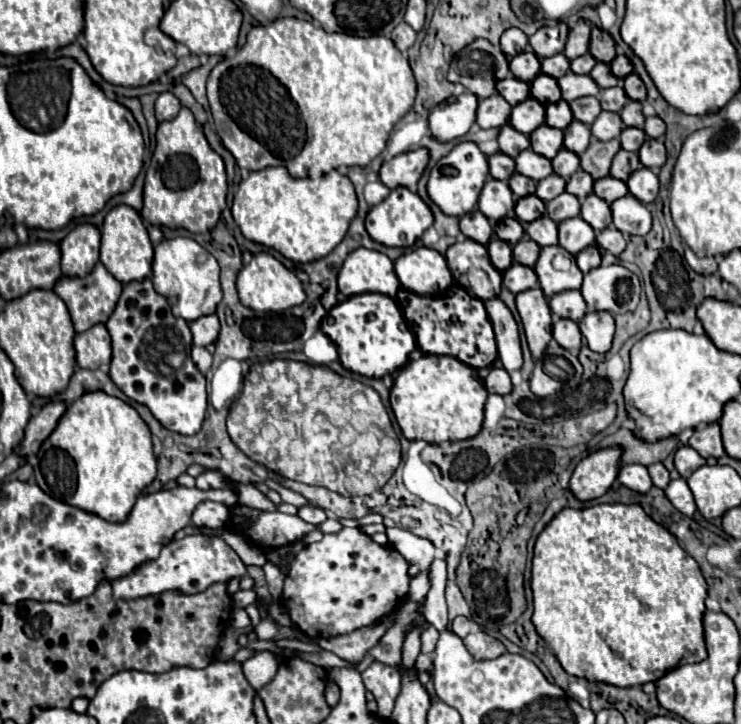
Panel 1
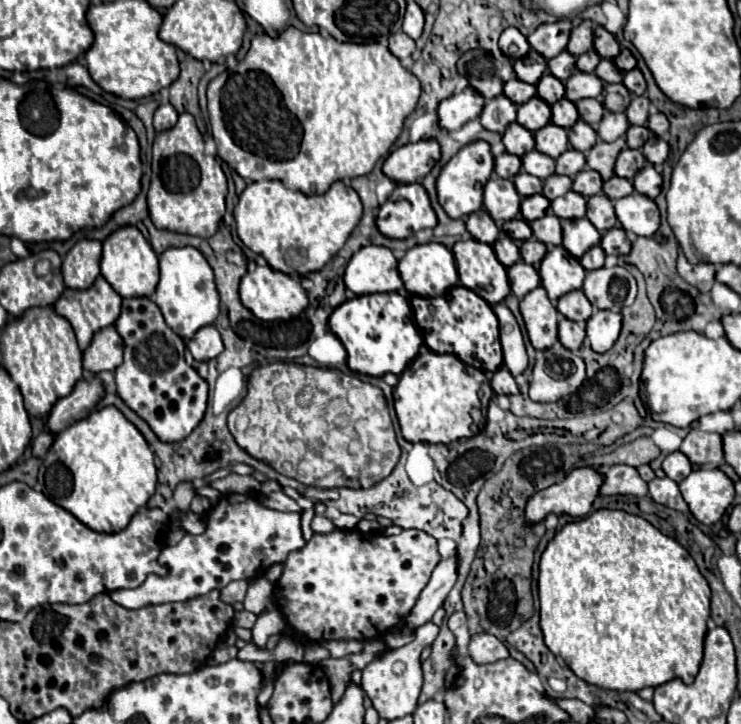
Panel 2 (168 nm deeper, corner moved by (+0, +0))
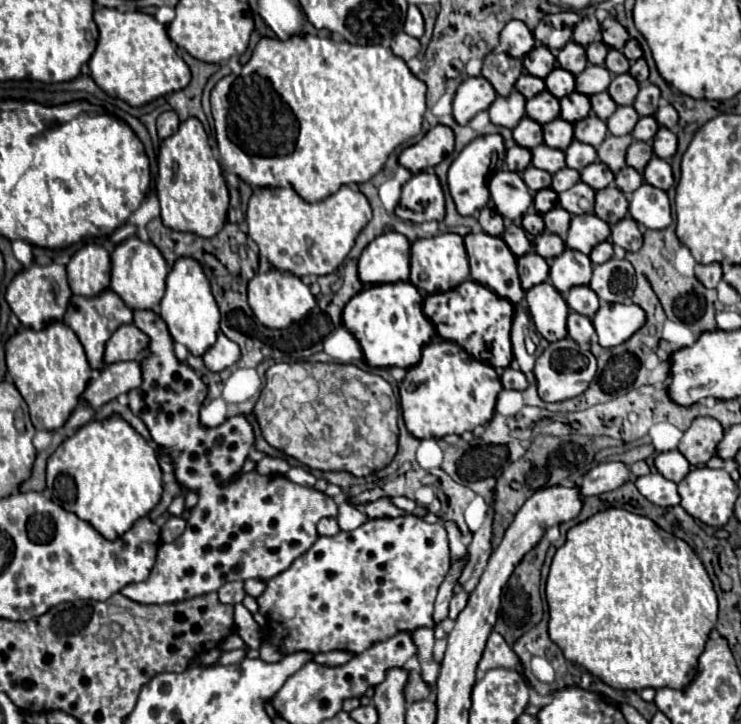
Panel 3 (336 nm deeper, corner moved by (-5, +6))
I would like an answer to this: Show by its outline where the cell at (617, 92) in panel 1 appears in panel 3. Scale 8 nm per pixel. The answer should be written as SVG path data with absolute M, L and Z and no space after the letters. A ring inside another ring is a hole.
M619 74L619 76L613 76L607 92L611 94L611 98L619 106L633 104L635 102L635 96L639 92L639 84L637 84L637 80L631 74Z

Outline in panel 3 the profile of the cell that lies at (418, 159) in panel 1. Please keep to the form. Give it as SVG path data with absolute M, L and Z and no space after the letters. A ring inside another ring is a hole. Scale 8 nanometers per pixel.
M437 124L417 144L413 144L401 152L399 164L403 164L413 174L431 170L445 156L449 156L453 152L453 148L455 148L453 130L449 126Z

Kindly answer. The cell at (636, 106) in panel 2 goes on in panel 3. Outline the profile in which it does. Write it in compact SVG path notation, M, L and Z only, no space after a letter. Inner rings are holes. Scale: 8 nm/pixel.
M643 84L635 98L633 108L637 110L639 116L653 116L659 108L659 98L661 98L661 92L655 84Z

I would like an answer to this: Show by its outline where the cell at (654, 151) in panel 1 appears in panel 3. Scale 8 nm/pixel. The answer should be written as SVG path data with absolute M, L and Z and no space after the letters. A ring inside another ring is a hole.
M661 126L653 138L653 150L659 158L669 160L677 152L677 136L669 128Z

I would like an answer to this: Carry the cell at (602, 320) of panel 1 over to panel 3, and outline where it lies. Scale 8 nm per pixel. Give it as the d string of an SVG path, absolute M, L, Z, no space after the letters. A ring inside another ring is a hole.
M601 302L601 308L595 314L593 326L599 336L599 344L613 348L629 340L639 328L643 328L647 316L645 310L637 304L609 304Z

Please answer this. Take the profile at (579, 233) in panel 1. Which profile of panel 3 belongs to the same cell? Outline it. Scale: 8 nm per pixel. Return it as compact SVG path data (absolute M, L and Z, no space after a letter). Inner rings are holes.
M581 214L571 218L569 236L565 240L567 248L589 254L599 242L605 240L609 240L609 226L595 214Z

